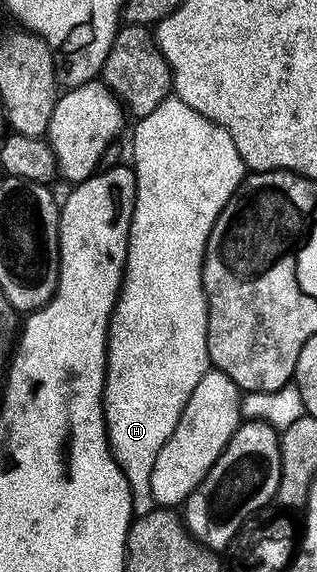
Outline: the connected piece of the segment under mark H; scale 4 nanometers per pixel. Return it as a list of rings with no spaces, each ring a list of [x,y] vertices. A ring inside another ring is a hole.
[[[177,95],[167,97],[156,111],[141,118],[134,129],[134,169],[132,176],[136,179],[136,199],[134,214],[130,220],[130,245],[126,249],[126,273],[122,276],[122,287],[118,290],[118,305],[110,317],[110,338],[106,344],[106,382],[102,392],[102,410],[106,420],[106,434],[110,440],[110,449],[114,452],[116,463],[124,471],[124,479],[128,479],[128,487],[132,491],[132,507],[134,517],[143,517],[156,508],[152,495],[152,467],[156,464],[156,455],[164,443],[168,443],[168,435],[176,431],[176,423],[180,423],[180,415],[192,399],[192,391],[196,391],[196,383],[211,368],[208,355],[208,311],[206,310],[206,292],[202,286],[202,274],[199,272],[206,250],[206,240],[220,215],[220,211],[228,203],[228,199],[237,189],[244,176],[244,166],[236,151],[236,143],[228,135],[228,131],[212,123],[204,115],[192,111],[188,103],[184,103]]]

